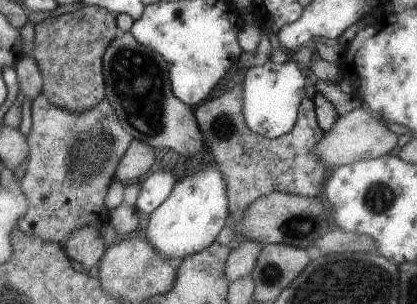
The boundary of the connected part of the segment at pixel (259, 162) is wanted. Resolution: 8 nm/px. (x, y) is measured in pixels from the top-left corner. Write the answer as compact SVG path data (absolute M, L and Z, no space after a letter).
M237 83L231 90L212 100L197 105L195 119L205 138L205 146L215 155L227 180L229 217L238 223L247 208L261 196L272 191L293 195L318 197L324 190L324 182L330 176L329 164L321 161L316 145L323 137L312 97L304 97L299 106L296 124L290 132L276 138L268 138L254 132L245 121L243 113L243 84Z

